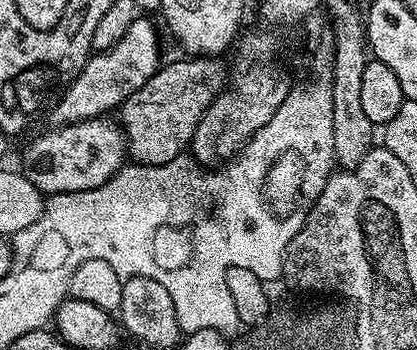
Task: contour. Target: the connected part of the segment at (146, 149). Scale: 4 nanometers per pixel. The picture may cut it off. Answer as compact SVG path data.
M182 56L179 62L167 61L120 107L120 125L126 136L126 149L135 163L163 166L187 153L206 109L228 86L228 66L218 56Z

